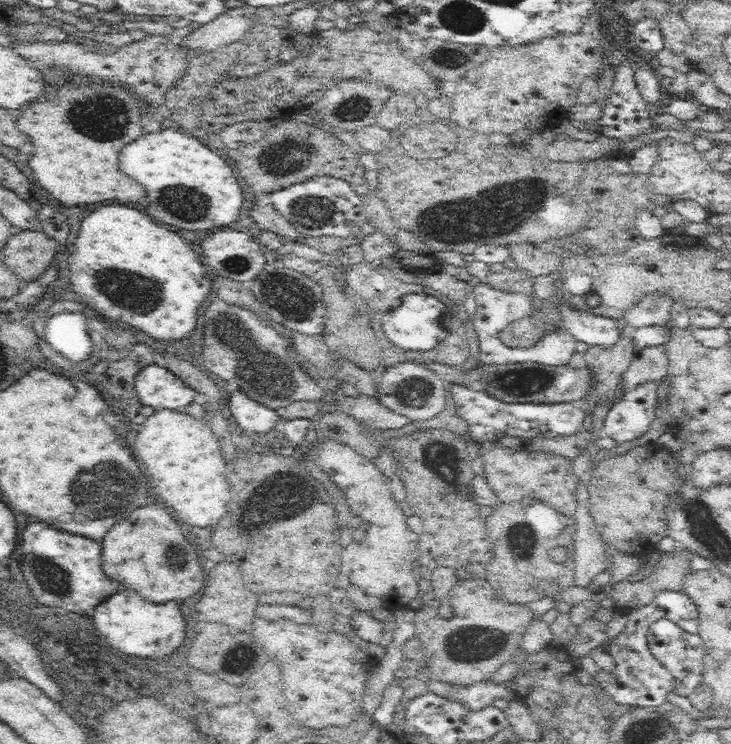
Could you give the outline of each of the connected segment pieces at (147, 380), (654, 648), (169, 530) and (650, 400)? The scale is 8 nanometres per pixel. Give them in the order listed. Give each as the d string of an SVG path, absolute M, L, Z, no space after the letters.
M150 364L144 366L135 374L134 388L136 397L140 404L144 406L151 406L154 410L170 409L181 410L190 402L193 402L196 392L185 382L182 382L177 376L174 376L167 368Z
M658 618L646 629L648 650L674 675L673 694L687 698L703 680L705 647L697 634L682 630L666 618Z
M140 506L130 516L110 526L102 540L101 560L106 576L116 578L126 588L142 592L142 598L152 602L186 598L202 586L196 554L184 540L184 534L166 506Z
M646 382L646 384L640 384L640 387L623 393L605 416L602 435L612 438L618 446L644 436L652 428L652 422L656 420L654 410L658 401L658 388L658 383Z

